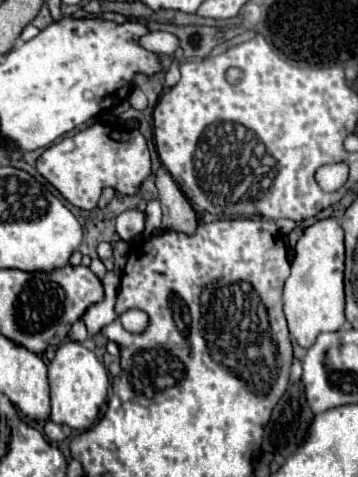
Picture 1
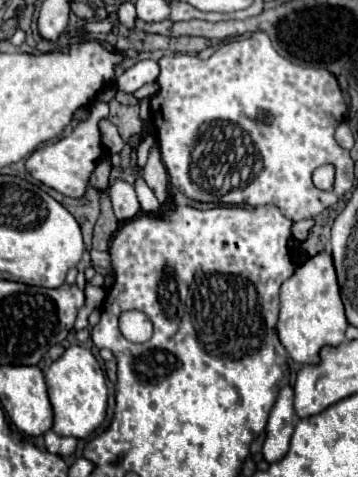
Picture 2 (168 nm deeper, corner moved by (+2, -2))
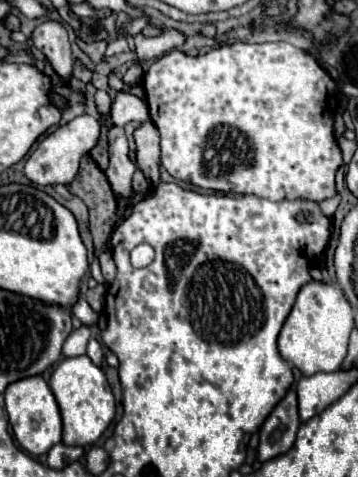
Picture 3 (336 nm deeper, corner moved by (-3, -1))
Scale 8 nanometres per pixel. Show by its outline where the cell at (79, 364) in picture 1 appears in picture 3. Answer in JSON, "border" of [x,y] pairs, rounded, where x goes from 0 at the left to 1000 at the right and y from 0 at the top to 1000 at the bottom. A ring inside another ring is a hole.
{"border":[[[246,744],[179,753],[140,790],[140,816],[173,870],[173,925],[184,933],[257,933],[324,870],[324,841],[285,774]]]}

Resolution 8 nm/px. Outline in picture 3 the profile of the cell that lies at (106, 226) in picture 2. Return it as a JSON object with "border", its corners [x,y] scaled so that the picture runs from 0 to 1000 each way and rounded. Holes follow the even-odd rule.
{"border":[[[235,325],[212,375],[190,388],[207,409],[218,409],[251,438],[251,484],[263,497],[263,518],[291,526],[330,463],[324,455],[324,413],[307,396],[296,367],[274,354],[251,325]]]}

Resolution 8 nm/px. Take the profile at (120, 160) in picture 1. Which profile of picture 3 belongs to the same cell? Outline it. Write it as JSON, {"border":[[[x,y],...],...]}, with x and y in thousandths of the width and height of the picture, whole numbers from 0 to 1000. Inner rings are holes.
{"border":[[[223,241],[223,245],[201,249],[196,258],[162,266],[151,279],[140,279],[134,287],[123,287],[112,296],[112,304],[101,308],[101,317],[78,329],[78,338],[67,346],[67,367],[106,388],[156,388],[156,384],[184,388],[218,363],[229,325],[240,325],[274,300],[274,291],[279,291],[274,249],[263,249],[251,241]]]}

